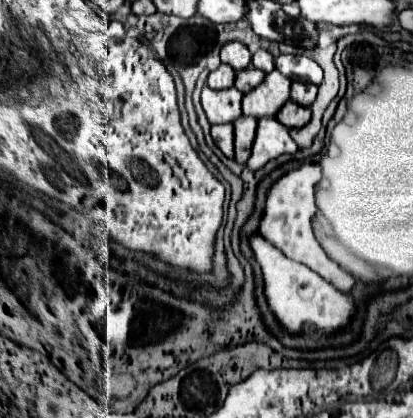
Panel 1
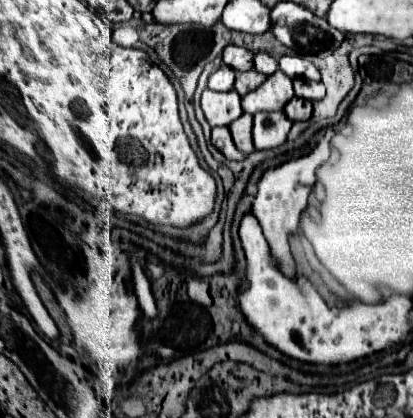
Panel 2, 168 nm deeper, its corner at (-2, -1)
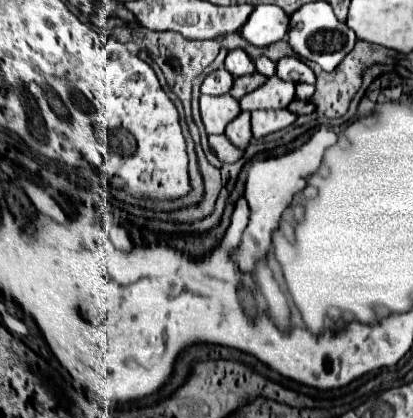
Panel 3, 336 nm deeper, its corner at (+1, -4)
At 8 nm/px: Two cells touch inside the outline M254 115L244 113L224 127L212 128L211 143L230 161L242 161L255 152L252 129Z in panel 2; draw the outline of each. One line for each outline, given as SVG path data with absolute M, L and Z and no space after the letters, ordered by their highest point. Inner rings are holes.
M244 113L237 120L229 124L229 130L233 138L235 146L238 150L249 157L255 152L252 129L254 123L254 115Z
M228 126L212 128L211 143L223 154L227 162L242 161L246 157L235 146Z

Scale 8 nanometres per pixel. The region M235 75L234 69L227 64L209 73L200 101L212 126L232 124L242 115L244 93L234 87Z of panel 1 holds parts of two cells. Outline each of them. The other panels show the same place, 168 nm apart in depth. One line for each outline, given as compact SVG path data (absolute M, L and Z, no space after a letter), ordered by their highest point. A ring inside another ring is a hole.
M222 64L214 71L210 71L206 85L213 90L230 89L234 86L236 72L227 65Z
M234 86L230 89L213 90L203 87L200 96L203 111L212 126L232 124L242 115L242 98L244 93Z

